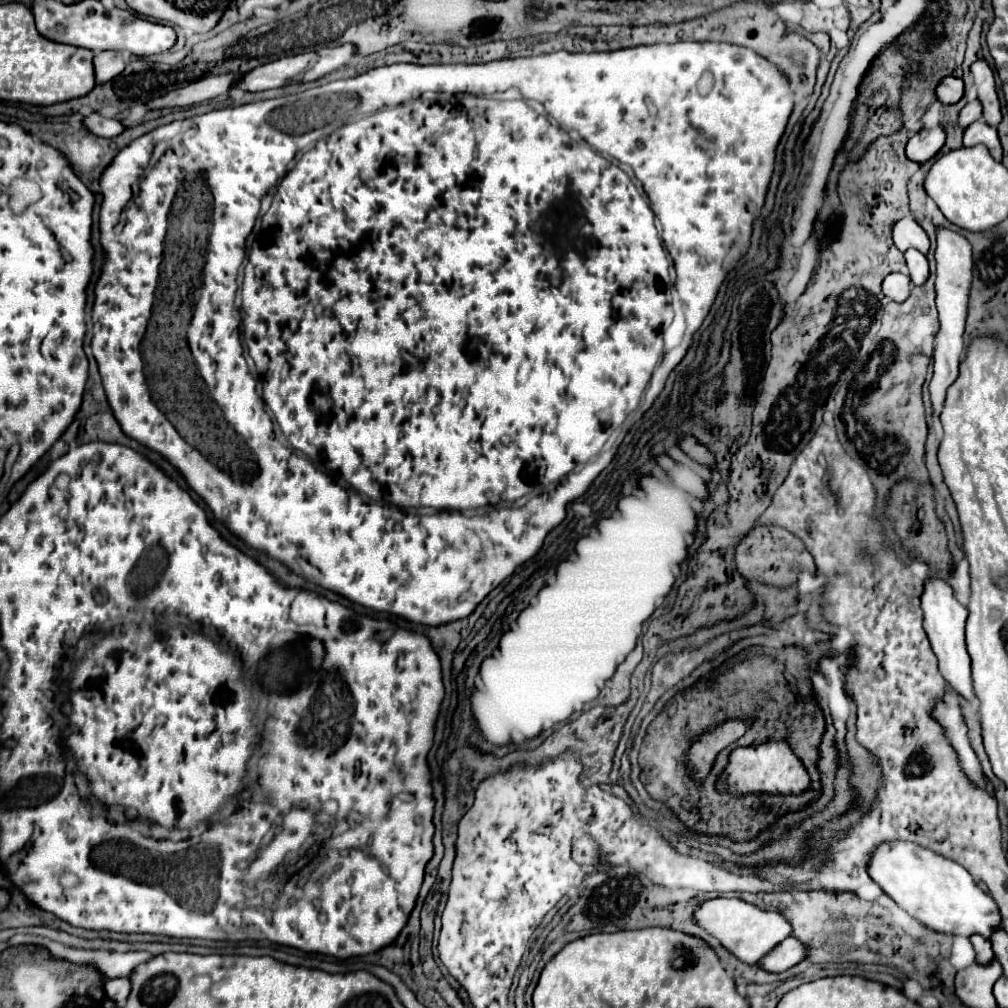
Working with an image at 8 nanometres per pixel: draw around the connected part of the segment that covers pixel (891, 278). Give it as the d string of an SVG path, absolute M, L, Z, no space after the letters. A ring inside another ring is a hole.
M891 273L883 281L883 293L897 303L903 303L911 295L913 283L907 273Z

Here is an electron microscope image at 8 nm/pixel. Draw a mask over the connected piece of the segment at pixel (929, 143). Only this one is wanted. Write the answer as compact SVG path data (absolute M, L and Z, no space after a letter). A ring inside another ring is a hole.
M933 127L933 129L921 129L919 133L915 133L909 143L907 143L907 157L911 161L917 163L925 163L927 159L931 159L945 143L945 133L941 127Z

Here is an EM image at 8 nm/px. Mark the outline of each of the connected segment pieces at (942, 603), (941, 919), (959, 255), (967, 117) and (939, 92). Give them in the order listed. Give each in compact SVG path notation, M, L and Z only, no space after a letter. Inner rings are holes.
M925 579L925 593L921 597L921 607L925 613L923 629L929 637L931 649L939 661L939 671L943 679L965 699L975 699L971 669L969 669L969 653L965 649L965 619L967 609L953 597L953 589L941 579Z
M891 841L883 843L883 847L879 845L869 861L869 873L899 907L919 917L935 931L963 937L979 933L985 939L991 939L995 927L1001 927L1001 915L995 899L975 885L967 869L915 843Z
M937 227L937 249L935 249L935 261L937 261L937 279L935 279L935 293L937 293L937 309L939 309L939 331L935 335L935 353L933 353L933 365L935 373L929 383L931 401L933 401L933 419L937 423L937 417L943 409L945 391L947 387L957 379L959 373L959 361L963 355L963 333L965 333L965 319L967 319L967 307L969 307L969 291L973 281L973 253L971 243L961 235L947 227Z
M975 99L975 101L969 101L961 111L959 111L959 117L957 117L957 125L971 125L973 121L981 119L981 103Z
M951 75L943 77L935 89L935 95L941 103L957 103L963 97L963 81Z

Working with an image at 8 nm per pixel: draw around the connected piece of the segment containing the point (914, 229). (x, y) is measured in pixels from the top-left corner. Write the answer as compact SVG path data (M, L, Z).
M905 217L895 223L893 241L899 251L907 251L909 247L919 249L921 253L929 251L929 237L913 217Z

